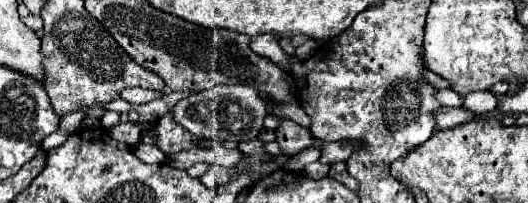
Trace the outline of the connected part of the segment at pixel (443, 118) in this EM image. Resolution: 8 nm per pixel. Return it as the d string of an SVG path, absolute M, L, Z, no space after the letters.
M440 107L434 111L434 119L436 119L436 127L438 129L450 129L450 127L456 127L456 125L462 125L466 121L470 121L474 117L474 113L458 107Z

